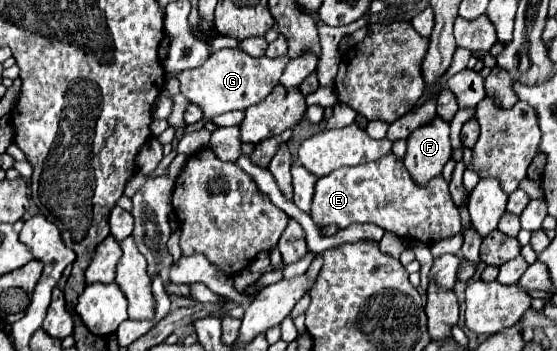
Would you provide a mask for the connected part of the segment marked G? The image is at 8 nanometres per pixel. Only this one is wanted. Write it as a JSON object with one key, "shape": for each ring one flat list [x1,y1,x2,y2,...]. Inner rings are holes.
{"shape":[[218,49,210,53,204,65,178,73,180,93,188,101,196,103,204,111,206,119,212,119,216,115,222,115,234,109,244,111,250,105,256,105,258,101,262,101,278,85,280,75,286,67,286,61,288,57,278,57,278,59,258,57,256,59,256,57,246,55,242,49]]}

